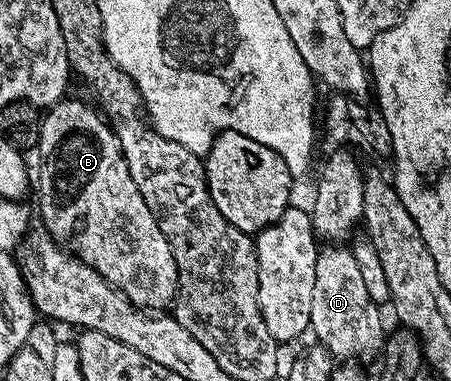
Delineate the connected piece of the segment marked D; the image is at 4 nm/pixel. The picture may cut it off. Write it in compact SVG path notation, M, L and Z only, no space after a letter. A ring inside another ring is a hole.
M328 243L321 246L318 251L318 258L316 259L316 286L313 287L312 291L312 315L310 316L310 329L312 333L318 337L317 341L333 358L340 361L361 361L364 363L371 362L375 360L380 353L380 350L384 348L384 342L386 338L386 329L384 328L384 323L382 321L382 315L380 313L381 308L379 304L372 302L370 299L370 294L365 288L365 282L363 282L363 276L361 276L361 270L358 263L352 253L352 249L349 246L341 245L338 243ZM362 329L370 329L370 333L374 333L374 337L378 337L378 349L370 349L370 353L354 353L354 349L358 349L358 345L362 345Z

